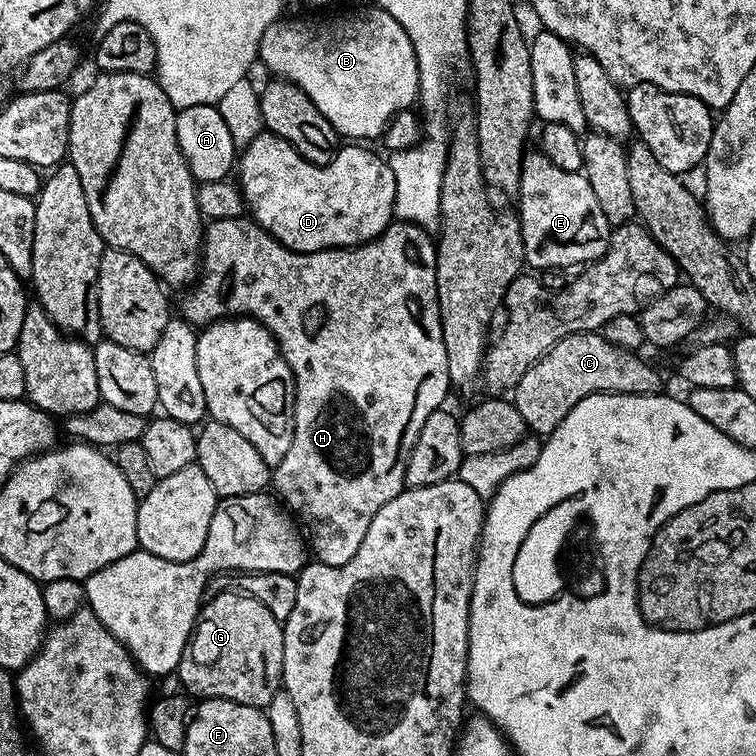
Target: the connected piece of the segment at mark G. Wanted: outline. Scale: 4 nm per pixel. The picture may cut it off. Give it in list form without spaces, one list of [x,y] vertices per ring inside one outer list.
[[[216,592],[213,597],[213,600],[212,597],[205,599],[200,614],[196,617],[196,627],[192,629],[192,639],[188,641],[180,659],[178,675],[183,691],[196,698],[233,700],[246,706],[267,709],[274,694],[281,691],[284,679],[283,623],[274,618],[274,614],[270,614],[262,602],[249,596]]]

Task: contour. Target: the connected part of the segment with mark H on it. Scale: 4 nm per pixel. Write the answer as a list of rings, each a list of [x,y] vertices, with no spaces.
[[[251,218],[214,220],[204,229],[200,271],[180,300],[179,315],[193,326],[207,326],[215,320],[228,317],[250,316],[262,326],[266,326],[266,330],[270,330],[270,334],[276,339],[282,358],[292,371],[296,393],[294,394],[294,438],[290,442],[290,450],[286,450],[286,458],[282,458],[282,462],[278,462],[272,468],[270,484],[273,489],[276,487],[275,495],[279,497],[289,513],[297,517],[304,516],[303,527],[306,529],[306,540],[310,545],[311,555],[313,552],[316,555],[313,557],[326,566],[337,568],[350,562],[350,558],[358,554],[358,546],[362,546],[362,538],[366,538],[366,530],[370,530],[372,516],[378,514],[378,510],[382,510],[386,502],[390,502],[404,491],[406,487],[404,475],[410,450],[414,450],[414,442],[418,442],[418,434],[422,434],[422,426],[426,426],[426,418],[430,418],[430,414],[441,411],[443,404],[440,403],[447,398],[450,391],[446,366],[446,342],[442,342],[440,303],[436,293],[436,244],[433,237],[431,240],[427,236],[428,234],[416,224],[393,222],[382,235],[371,240],[369,244],[358,244],[354,248],[327,248],[321,252],[295,252],[275,240],[265,228],[260,227]]]

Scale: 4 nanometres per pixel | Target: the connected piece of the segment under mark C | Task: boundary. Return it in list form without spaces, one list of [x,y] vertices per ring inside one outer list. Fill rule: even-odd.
[[[599,331],[595,332],[575,332],[566,338],[562,338],[526,374],[522,374],[522,382],[514,390],[514,403],[518,414],[522,414],[524,421],[528,423],[528,432],[541,438],[551,437],[552,431],[590,394],[599,392],[621,392],[631,396],[655,396],[661,391],[660,372],[648,360],[640,357],[639,351],[614,346],[614,342],[606,342],[606,338]]]

